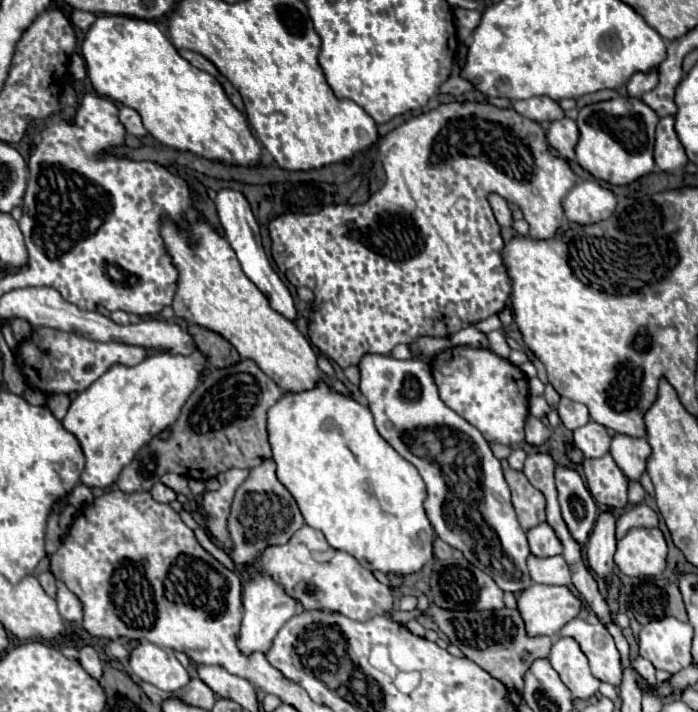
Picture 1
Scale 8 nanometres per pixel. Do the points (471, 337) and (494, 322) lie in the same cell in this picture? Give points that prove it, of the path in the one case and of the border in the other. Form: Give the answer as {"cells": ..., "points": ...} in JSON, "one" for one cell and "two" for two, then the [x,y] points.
{"cells":"two","points":[[471,326],[475,327],[476,329],[479,329],[480,331],[483,331],[483,333],[486,334]]}

